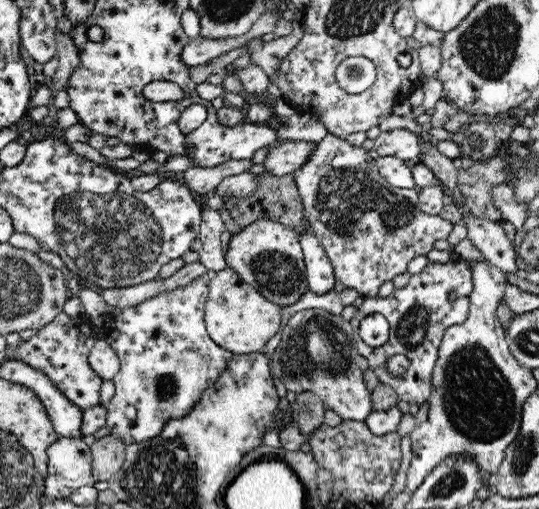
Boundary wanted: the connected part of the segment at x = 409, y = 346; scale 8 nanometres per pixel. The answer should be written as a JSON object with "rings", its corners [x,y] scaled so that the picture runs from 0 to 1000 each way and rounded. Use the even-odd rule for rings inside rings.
{"rings":[[[842,509],[829,517],[796,513],[792,523],[774,540],[764,540],[755,564],[735,568],[724,583],[696,582],[675,585],[662,605],[659,619],[649,627],[655,640],[657,664],[666,697],[681,705],[688,723],[712,754],[722,754],[744,788],[779,798],[798,778],[805,717],[813,703],[813,686],[822,660],[837,640],[857,637],[870,619],[870,580],[878,566],[874,527],[870,515],[859,509]],[[835,572],[848,574],[844,591],[829,582]],[[703,615],[722,633],[722,666],[714,678],[681,682],[668,660],[668,631],[683,619]],[[748,695],[759,707],[761,719],[748,741],[733,743],[718,731],[711,713],[725,697]]]}

